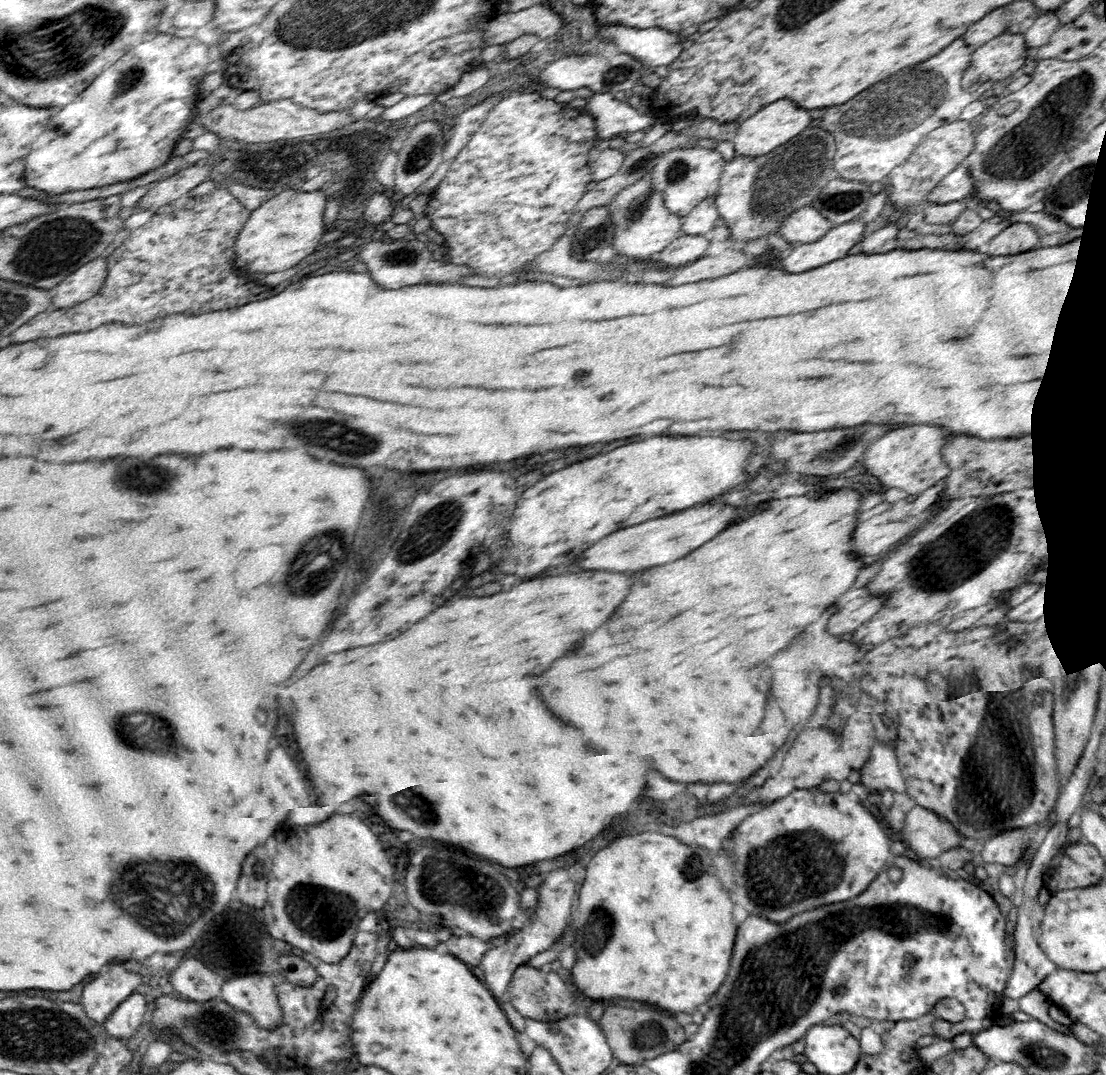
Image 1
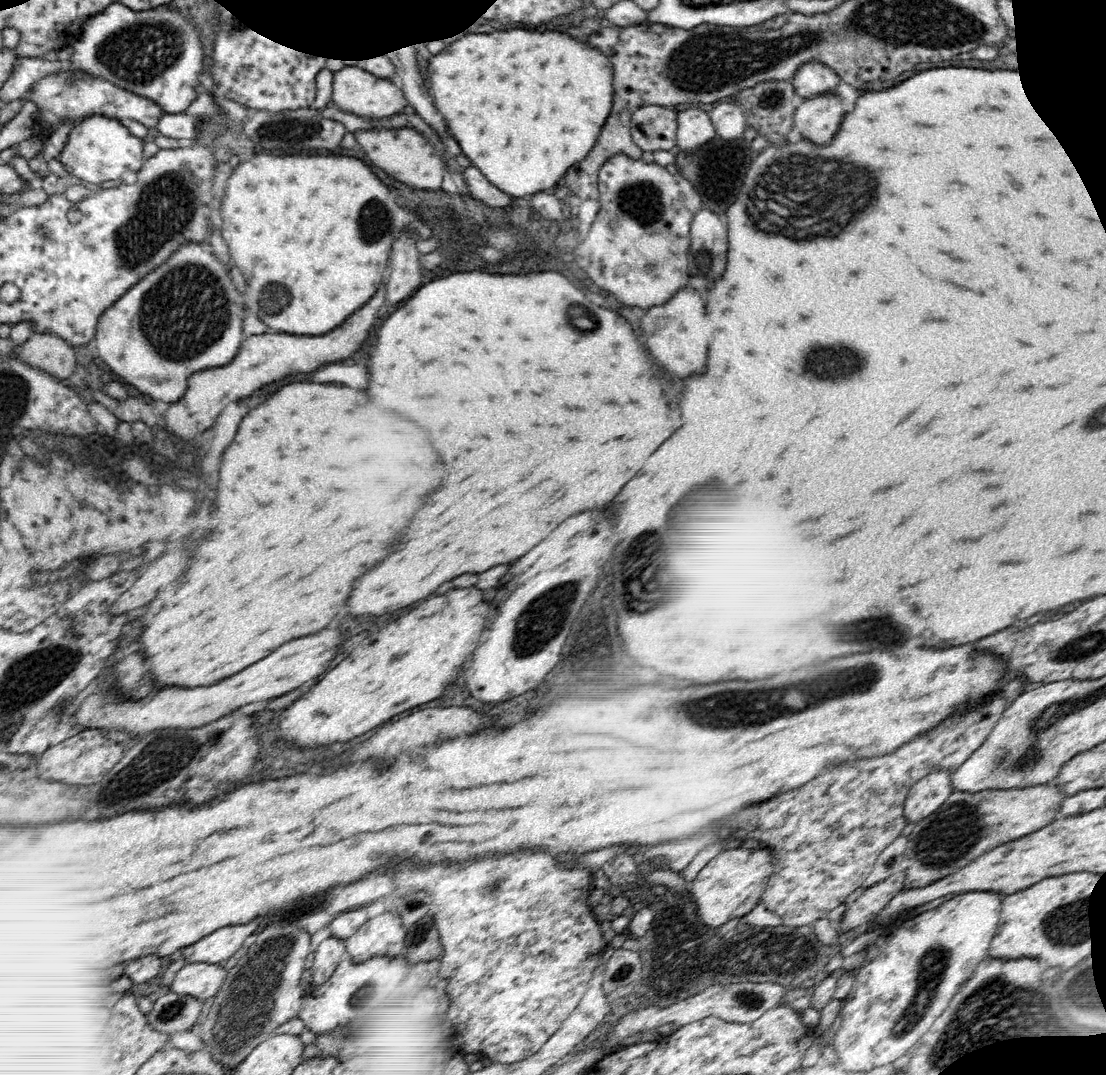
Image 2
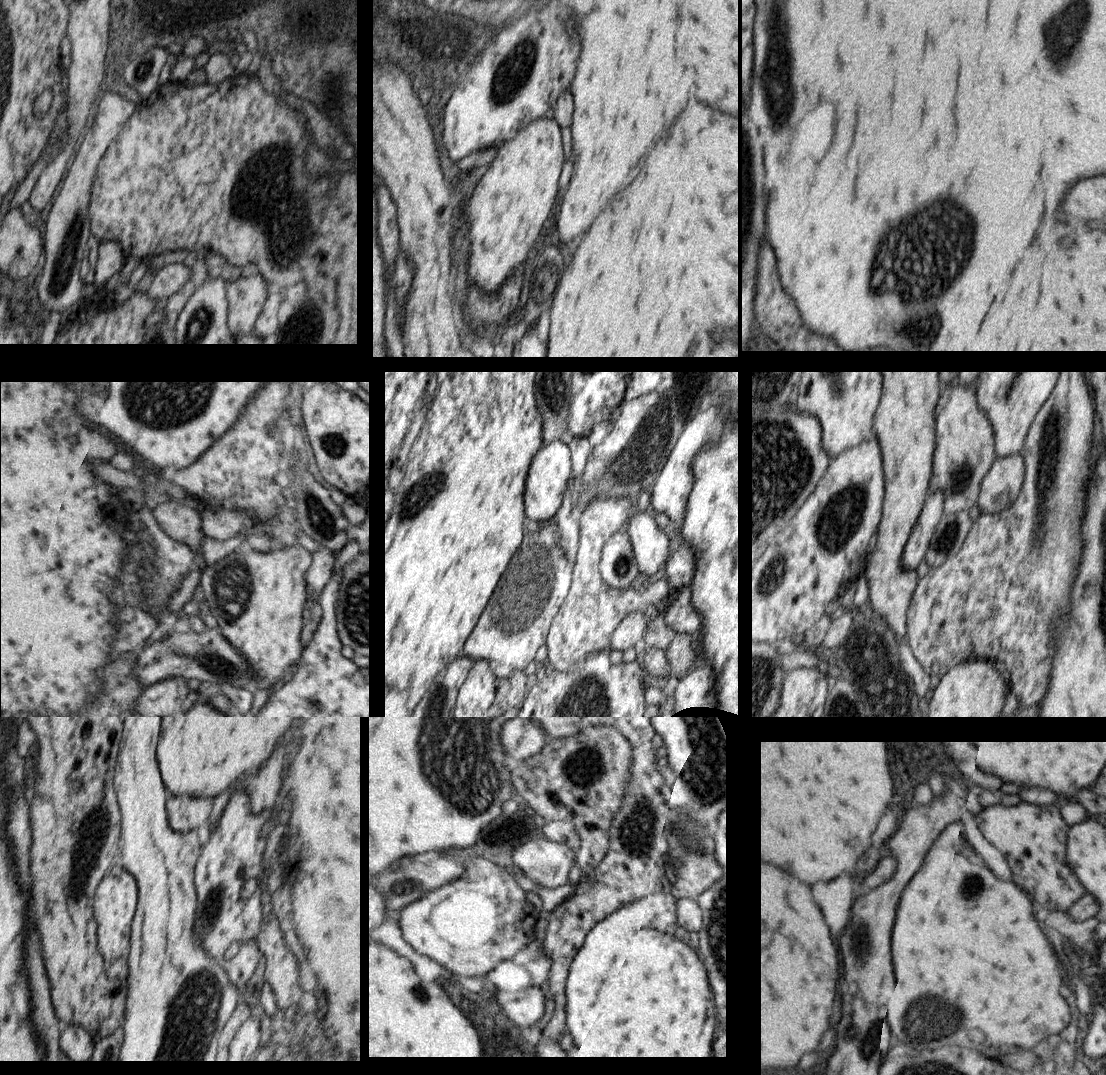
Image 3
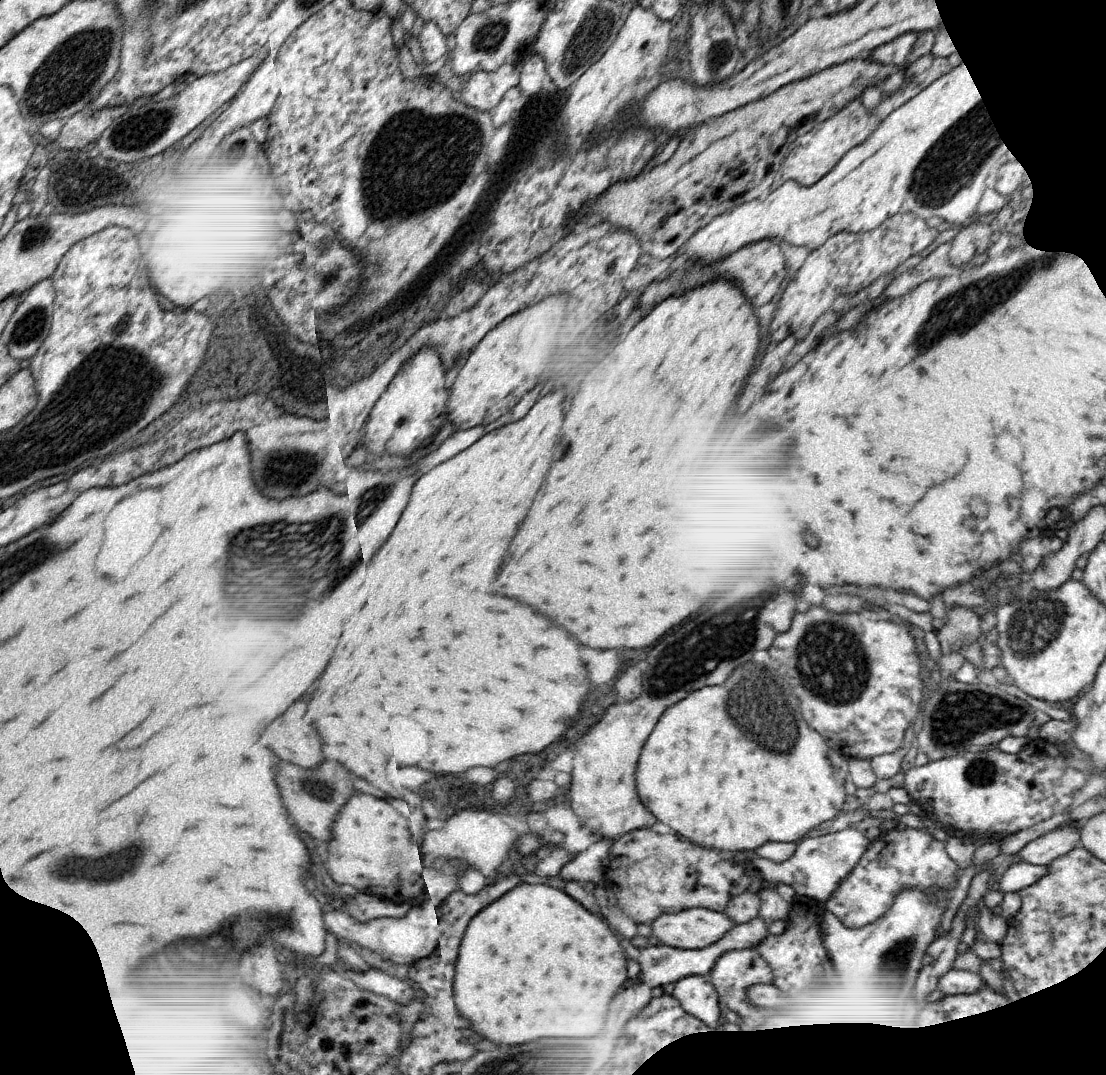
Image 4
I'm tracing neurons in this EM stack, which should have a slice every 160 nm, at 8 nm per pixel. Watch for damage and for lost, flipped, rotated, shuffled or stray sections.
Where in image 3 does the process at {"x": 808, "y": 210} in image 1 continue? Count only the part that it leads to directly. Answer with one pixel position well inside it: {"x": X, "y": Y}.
{"x": 650, "y": 548}

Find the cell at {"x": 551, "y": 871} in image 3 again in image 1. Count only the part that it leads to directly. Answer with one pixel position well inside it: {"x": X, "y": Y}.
{"x": 256, "y": 995}

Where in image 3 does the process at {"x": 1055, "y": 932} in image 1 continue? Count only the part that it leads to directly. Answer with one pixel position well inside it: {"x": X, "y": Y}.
{"x": 258, "y": 597}

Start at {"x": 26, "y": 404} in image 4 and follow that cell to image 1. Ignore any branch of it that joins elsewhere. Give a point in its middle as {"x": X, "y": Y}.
{"x": 83, "y": 282}

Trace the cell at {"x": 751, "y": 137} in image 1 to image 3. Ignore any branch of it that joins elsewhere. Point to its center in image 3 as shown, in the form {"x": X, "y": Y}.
{"x": 549, "y": 473}

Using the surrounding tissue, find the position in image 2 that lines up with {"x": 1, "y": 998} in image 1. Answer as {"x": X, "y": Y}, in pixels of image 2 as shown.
{"x": 931, "y": 61}

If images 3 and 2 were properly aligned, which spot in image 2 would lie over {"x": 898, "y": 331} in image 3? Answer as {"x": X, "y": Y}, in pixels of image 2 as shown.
{"x": 629, "y": 591}

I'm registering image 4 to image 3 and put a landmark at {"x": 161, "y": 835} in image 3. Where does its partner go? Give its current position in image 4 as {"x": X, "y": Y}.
{"x": 778, "y": 245}

